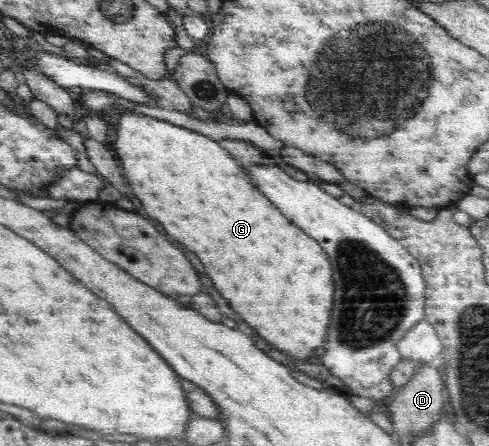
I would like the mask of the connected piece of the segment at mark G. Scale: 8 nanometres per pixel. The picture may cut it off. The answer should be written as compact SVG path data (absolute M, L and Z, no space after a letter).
M121 114L116 126L115 152L121 160L131 192L145 206L146 214L163 224L167 237L185 244L199 256L215 288L231 304L231 308L253 326L261 338L289 356L305 360L313 348L323 346L331 306L333 278L331 266L321 246L309 238L255 188L238 159L217 141L170 122L141 114Z

